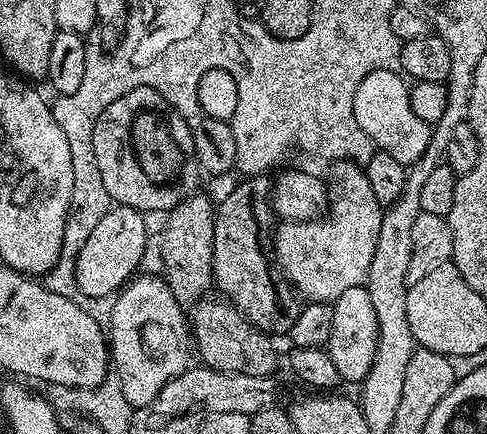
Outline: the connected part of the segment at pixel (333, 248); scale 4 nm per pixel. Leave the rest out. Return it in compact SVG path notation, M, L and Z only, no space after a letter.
M354 162L339 163L334 170L334 181L329 181L328 184L328 211L325 215L312 220L282 222L274 236L273 263L282 267L282 272L290 279L291 286L310 302L333 302L340 298L340 294L344 294L344 290L363 287L368 266L372 266L372 254L376 254L376 238L380 238L380 222L384 208L376 202L372 186L368 186L365 171Z

